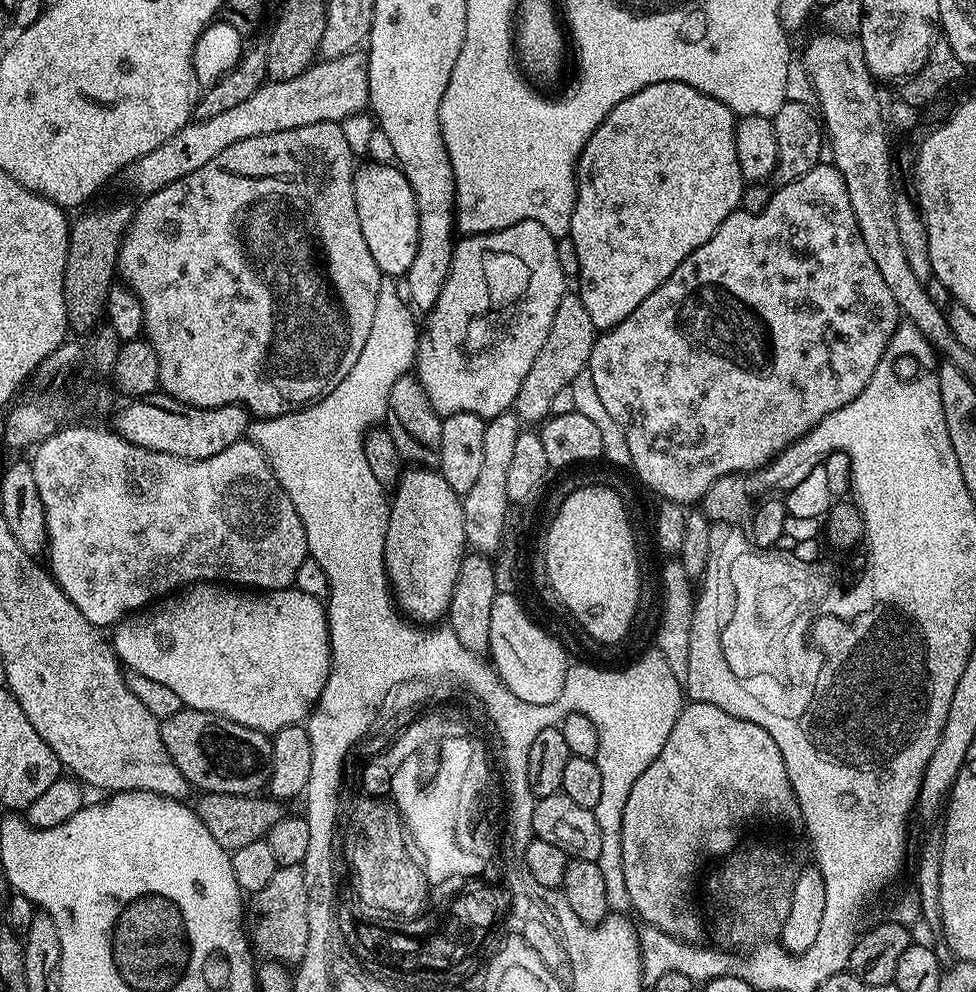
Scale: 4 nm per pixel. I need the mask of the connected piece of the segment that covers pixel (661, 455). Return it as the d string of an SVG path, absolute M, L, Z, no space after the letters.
M818 163L802 174L802 178L780 184L777 189L776 193L768 196L768 204L761 212L737 210L728 215L726 222L722 222L718 230L714 230L714 234L698 246L698 250L690 253L676 267L674 274L670 274L670 278L666 278L666 282L658 286L658 290L654 290L654 294L650 294L638 310L634 310L634 314L630 314L630 318L601 331L592 347L586 371L590 378L594 378L594 390L598 390L598 398L602 398L607 412L626 434L626 446L630 446L632 459L630 468L636 471L635 479L641 485L644 483L650 491L657 492L661 501L695 505L723 475L747 474L771 464L795 440L801 440L810 429L818 426L822 418L854 402L858 394L862 394L874 370L881 367L883 360L880 359L896 332L896 323L901 323L901 310L894 302L894 294L890 294L890 286L886 286L882 274L878 274L878 266L874 266L874 258L870 258L866 242L862 242L846 182L835 164Z

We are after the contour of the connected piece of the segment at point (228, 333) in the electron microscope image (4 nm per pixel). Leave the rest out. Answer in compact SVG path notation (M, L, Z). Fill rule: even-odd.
M314 122L310 126L298 126L294 130L278 130L278 134L262 134L258 138L245 138L242 142L234 142L234 146L226 146L218 158L210 158L206 166L198 166L194 174L186 174L186 178L178 178L178 182L170 182L162 190L145 195L144 205L135 209L132 223L128 225L128 231L124 233L124 240L120 243L120 263L118 276L123 283L138 294L144 311L144 336L151 344L154 354L158 354L158 374L160 375L159 387L163 395L173 396L178 402L189 404L195 408L217 408L227 404L240 404L247 408L249 413L256 418L269 416L285 416L287 412L295 412L309 404L314 404L322 399L327 392L334 390L346 374L350 374L350 366L358 362L358 354L362 354L362 346L366 346L366 338L370 334L370 326L374 326L374 306L378 306L378 290L382 273L370 255L366 246L366 238L362 238L362 226L358 226L358 206L354 206L354 174L358 167L357 161L352 155L350 146L346 143L346 137L342 135L337 122Z

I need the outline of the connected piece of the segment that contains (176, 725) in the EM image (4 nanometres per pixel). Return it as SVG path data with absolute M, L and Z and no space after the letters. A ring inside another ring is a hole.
M181 707L178 714L170 714L170 718L160 721L160 733L174 766L182 770L193 789L247 796L259 793L268 783L272 742L263 732L250 730L212 712Z

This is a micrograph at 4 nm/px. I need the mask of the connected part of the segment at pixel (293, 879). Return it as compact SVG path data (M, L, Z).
M301 865L277 867L274 878L251 897L246 908L246 935L257 957L276 960L285 966L299 965L306 954L310 934L308 925L308 891Z

